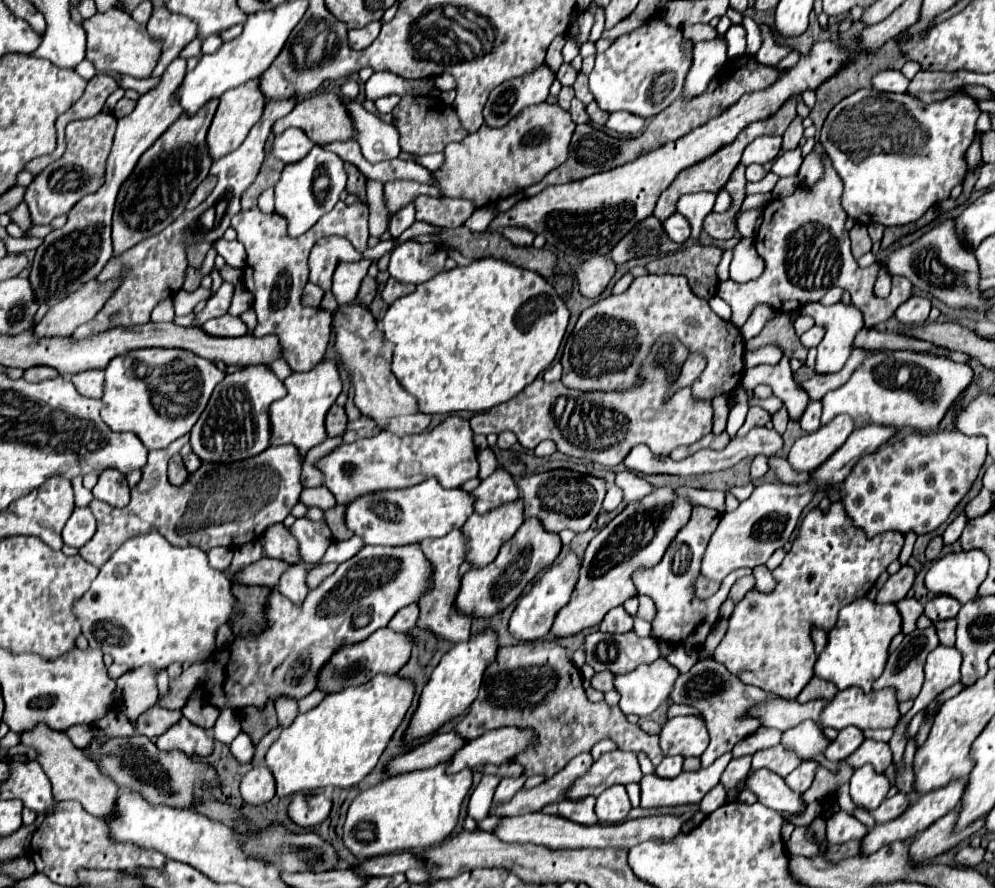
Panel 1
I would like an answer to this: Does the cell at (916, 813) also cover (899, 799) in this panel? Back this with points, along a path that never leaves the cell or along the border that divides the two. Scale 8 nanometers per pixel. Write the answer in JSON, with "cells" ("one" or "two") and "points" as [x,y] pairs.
{"cells":"two","points":[[877,824],[892,821],[893,819],[899,817],[899,815],[902,815],[907,810],[909,801]]}

